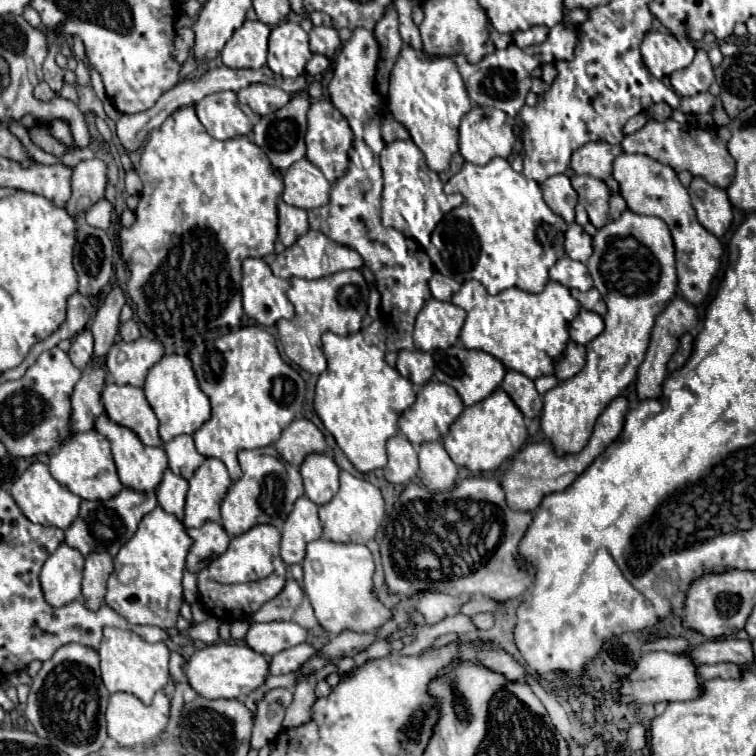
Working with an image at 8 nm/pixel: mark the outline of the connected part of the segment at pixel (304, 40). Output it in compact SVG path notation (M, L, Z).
M282 21L272 27L268 43L268 67L280 77L298 77L304 73L306 61L312 57L308 49L308 33L296 21Z

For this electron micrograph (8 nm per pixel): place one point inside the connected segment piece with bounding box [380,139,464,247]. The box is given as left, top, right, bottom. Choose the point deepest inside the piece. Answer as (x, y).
(417, 208)

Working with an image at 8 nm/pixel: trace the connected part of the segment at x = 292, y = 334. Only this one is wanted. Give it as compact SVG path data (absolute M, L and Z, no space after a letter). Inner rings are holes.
M356 269L340 271L316 281L294 277L290 279L290 289L286 297L296 307L296 315L290 321L280 319L276 323L278 339L284 345L284 353L304 371L320 375L326 369L326 359L322 357L322 343L320 343L322 333L332 331L336 335L350 335L360 331L362 319L368 309L368 285L362 273Z

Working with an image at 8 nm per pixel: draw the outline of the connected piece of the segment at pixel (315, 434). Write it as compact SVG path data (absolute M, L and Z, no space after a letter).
M296 419L296 421L292 421L292 425L288 425L284 429L284 433L274 443L274 447L284 461L300 467L302 461L306 459L306 455L324 453L326 441L324 441L324 435L320 433L320 429L312 421Z

